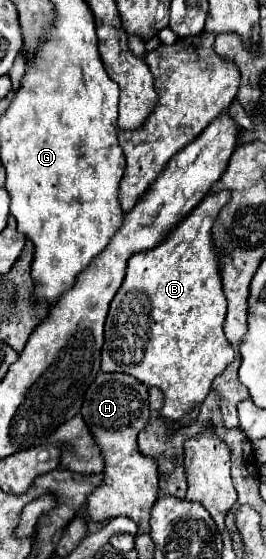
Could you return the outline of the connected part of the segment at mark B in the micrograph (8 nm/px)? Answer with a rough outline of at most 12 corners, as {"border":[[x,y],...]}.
{"border":[[207,195],[127,261],[101,371],[189,425],[233,361]]}

